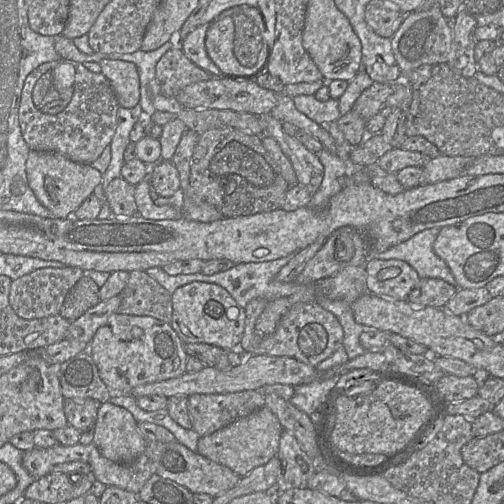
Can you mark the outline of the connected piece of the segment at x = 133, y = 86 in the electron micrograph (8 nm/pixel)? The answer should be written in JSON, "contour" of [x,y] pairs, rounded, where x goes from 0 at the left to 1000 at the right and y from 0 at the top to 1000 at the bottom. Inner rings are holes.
{"contour":[[[202,117],[196,123],[202,145],[216,159],[240,212],[264,214],[278,200],[278,153],[268,127]]]}

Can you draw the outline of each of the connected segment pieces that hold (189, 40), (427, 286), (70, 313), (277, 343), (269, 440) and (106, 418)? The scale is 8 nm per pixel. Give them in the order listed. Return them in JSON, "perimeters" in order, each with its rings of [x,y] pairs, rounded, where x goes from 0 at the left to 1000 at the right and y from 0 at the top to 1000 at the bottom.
{"perimeters":[[[[399,48],[381,63],[377,63],[365,77],[353,87],[367,111],[381,121],[393,133],[413,141],[437,155],[437,137],[417,117],[407,89],[409,65],[415,48]]],[[[835,552],[808,595],[827,609],[881,611],[905,579],[907,571],[873,552]]],[[[165,546],[129,589],[117,625],[145,637],[196,599],[196,569],[177,548]]],[[[502,593],[484,611],[486,653],[474,688],[486,704],[575,708],[627,730],[681,687],[683,659],[671,633],[625,599],[583,603],[560,627],[540,663],[516,669],[508,663],[506,643],[532,599]]],[[[524,806],[417,863],[397,867],[391,897],[429,919],[454,927],[464,938],[482,946],[550,903],[562,853],[552,829]]],[[[218,796],[194,812],[183,879],[204,907],[230,919],[256,919],[288,895],[288,871],[264,823]]]]}

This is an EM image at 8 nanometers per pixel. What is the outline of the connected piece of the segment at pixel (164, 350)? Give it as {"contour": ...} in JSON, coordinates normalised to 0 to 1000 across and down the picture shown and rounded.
{"contour":[[[232,619],[222,623],[214,639],[190,657],[173,696],[192,728],[200,754],[216,772],[218,784],[226,786],[256,784],[260,772],[274,764],[315,758],[363,744],[369,738],[373,708],[363,685],[365,681],[335,641],[298,627],[268,627]]]}

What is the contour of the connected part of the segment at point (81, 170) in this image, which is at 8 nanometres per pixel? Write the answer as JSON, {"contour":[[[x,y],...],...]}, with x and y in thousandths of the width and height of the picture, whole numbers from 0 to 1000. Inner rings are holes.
{"contour":[[[60,298],[52,343],[60,373],[107,433],[143,429],[165,399],[185,383],[188,371],[202,365],[202,345],[185,327],[143,319],[109,302]]]}

